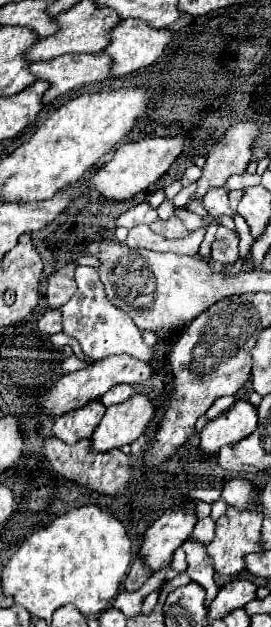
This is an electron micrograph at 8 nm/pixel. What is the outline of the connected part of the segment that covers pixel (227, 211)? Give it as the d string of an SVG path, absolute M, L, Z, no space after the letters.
M218 187L218 189L210 189L202 199L202 205L204 209L208 211L210 217L218 217L218 215L232 215L234 217L234 211L230 209L230 203L228 203L228 193L224 187Z

